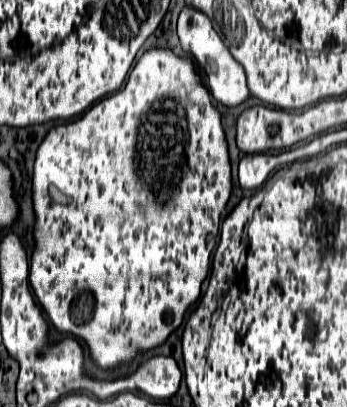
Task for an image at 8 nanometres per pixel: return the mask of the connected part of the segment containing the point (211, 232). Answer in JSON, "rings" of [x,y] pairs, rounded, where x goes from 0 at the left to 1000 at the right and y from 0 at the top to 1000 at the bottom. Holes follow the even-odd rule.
{"rings":[[[484,120],[421,125],[340,229],[300,238],[294,248],[282,248],[271,263],[242,275],[242,283],[205,300],[161,307],[104,371],[98,440],[92,440],[92,489],[104,518],[104,558],[98,558],[104,617],[92,622],[92,646],[86,646],[86,700],[115,749],[127,754],[144,794],[167,813],[236,833],[254,848],[265,882],[294,907],[329,907],[346,892],[380,887],[398,862],[421,862],[473,843],[478,828],[507,803],[519,803],[542,754],[576,730],[576,700],[605,666],[605,627],[628,597],[640,518],[669,469],[657,356],[634,302],[634,278],[605,253],[605,229],[576,204],[559,155],[548,145],[524,145],[501,135]],[[530,278],[542,297],[536,342],[530,342]]]}

